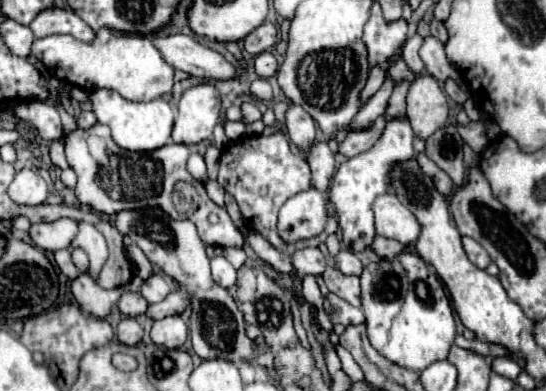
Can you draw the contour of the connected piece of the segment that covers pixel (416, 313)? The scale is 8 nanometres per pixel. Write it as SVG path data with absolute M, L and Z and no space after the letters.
M405 252L393 260L367 264L361 274L361 302L369 340L387 360L421 372L429 364L447 358L457 334L453 310L439 278L429 274L417 254Z

